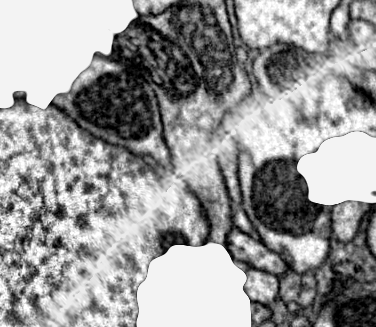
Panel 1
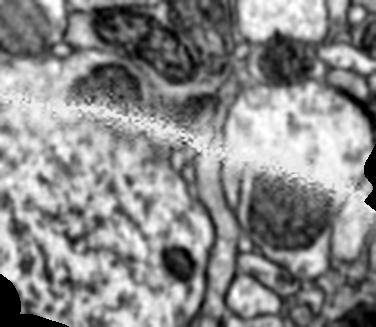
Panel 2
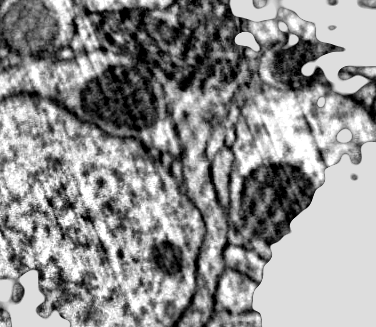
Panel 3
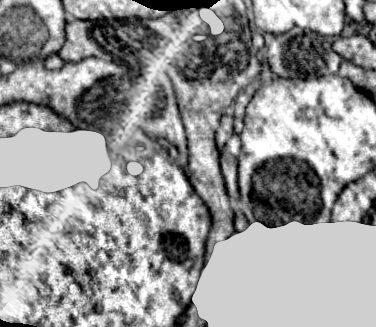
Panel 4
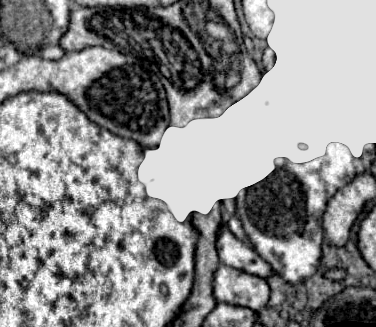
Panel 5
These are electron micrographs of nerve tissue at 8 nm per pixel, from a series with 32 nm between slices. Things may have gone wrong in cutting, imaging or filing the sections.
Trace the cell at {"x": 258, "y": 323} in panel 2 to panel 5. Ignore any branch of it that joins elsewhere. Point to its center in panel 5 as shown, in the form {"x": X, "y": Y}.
{"x": 227, "y": 325}

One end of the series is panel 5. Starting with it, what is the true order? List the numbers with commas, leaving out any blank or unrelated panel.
5, 1, 4, 3, 2

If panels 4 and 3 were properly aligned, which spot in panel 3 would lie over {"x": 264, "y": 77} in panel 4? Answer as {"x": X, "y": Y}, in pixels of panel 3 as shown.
{"x": 256, "y": 86}

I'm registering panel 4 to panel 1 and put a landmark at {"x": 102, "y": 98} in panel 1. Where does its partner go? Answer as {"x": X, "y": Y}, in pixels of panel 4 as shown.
{"x": 103, "y": 101}

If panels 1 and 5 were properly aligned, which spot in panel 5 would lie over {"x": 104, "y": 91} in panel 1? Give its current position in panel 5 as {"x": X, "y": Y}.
{"x": 112, "y": 84}

